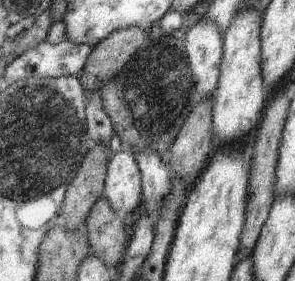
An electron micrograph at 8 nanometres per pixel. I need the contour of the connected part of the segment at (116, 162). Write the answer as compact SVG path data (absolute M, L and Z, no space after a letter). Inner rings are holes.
M123 147L110 156L103 194L118 214L133 212L142 203L140 169L131 149Z

